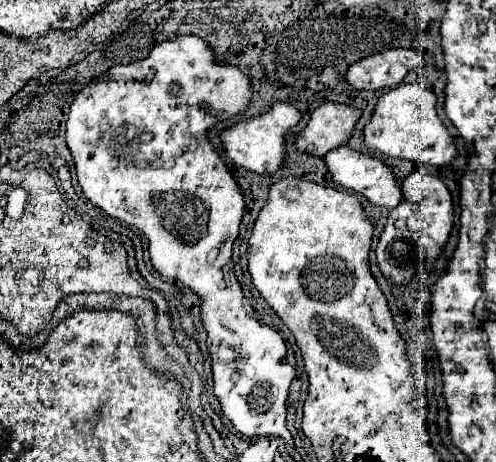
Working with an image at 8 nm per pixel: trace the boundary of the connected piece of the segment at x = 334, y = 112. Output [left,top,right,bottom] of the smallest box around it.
[297,102,363,158]

